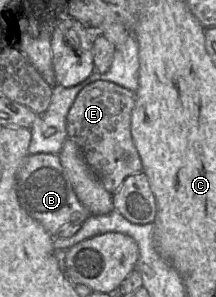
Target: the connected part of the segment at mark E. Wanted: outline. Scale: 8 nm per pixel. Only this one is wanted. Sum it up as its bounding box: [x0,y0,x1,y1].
[67,81,142,194]

